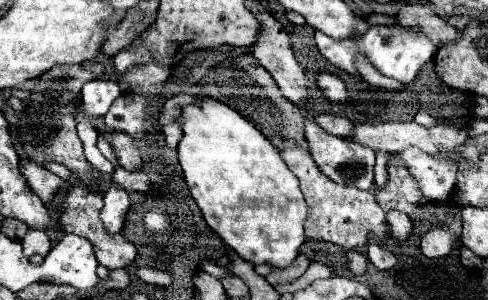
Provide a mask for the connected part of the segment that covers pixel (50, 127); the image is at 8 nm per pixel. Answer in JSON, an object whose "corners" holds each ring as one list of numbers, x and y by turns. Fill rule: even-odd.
{"corners":[[84,63,84,65,56,65,52,71,46,71,36,79,36,87,30,93,30,99,24,101,26,109,18,115,18,141,22,145,20,153,24,159,30,159,38,165,46,165,50,161,62,163,68,167,78,179,84,181,86,187,98,189,100,179,92,171,88,159,84,157,84,145,76,135,76,109,82,105,82,85,100,79,104,75,102,63]]}

